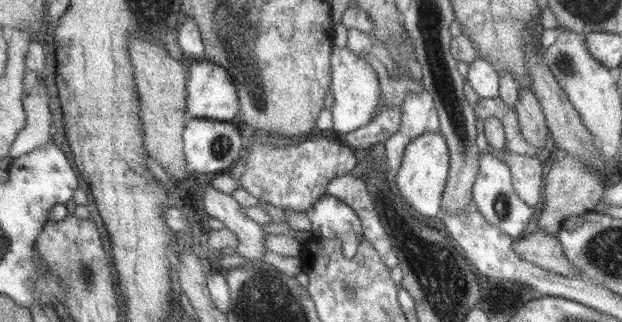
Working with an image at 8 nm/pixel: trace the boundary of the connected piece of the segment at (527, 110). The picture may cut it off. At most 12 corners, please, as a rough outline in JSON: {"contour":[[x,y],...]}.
{"contour":[[521,86],[515,111],[522,137],[544,147],[549,134],[531,86]]}

